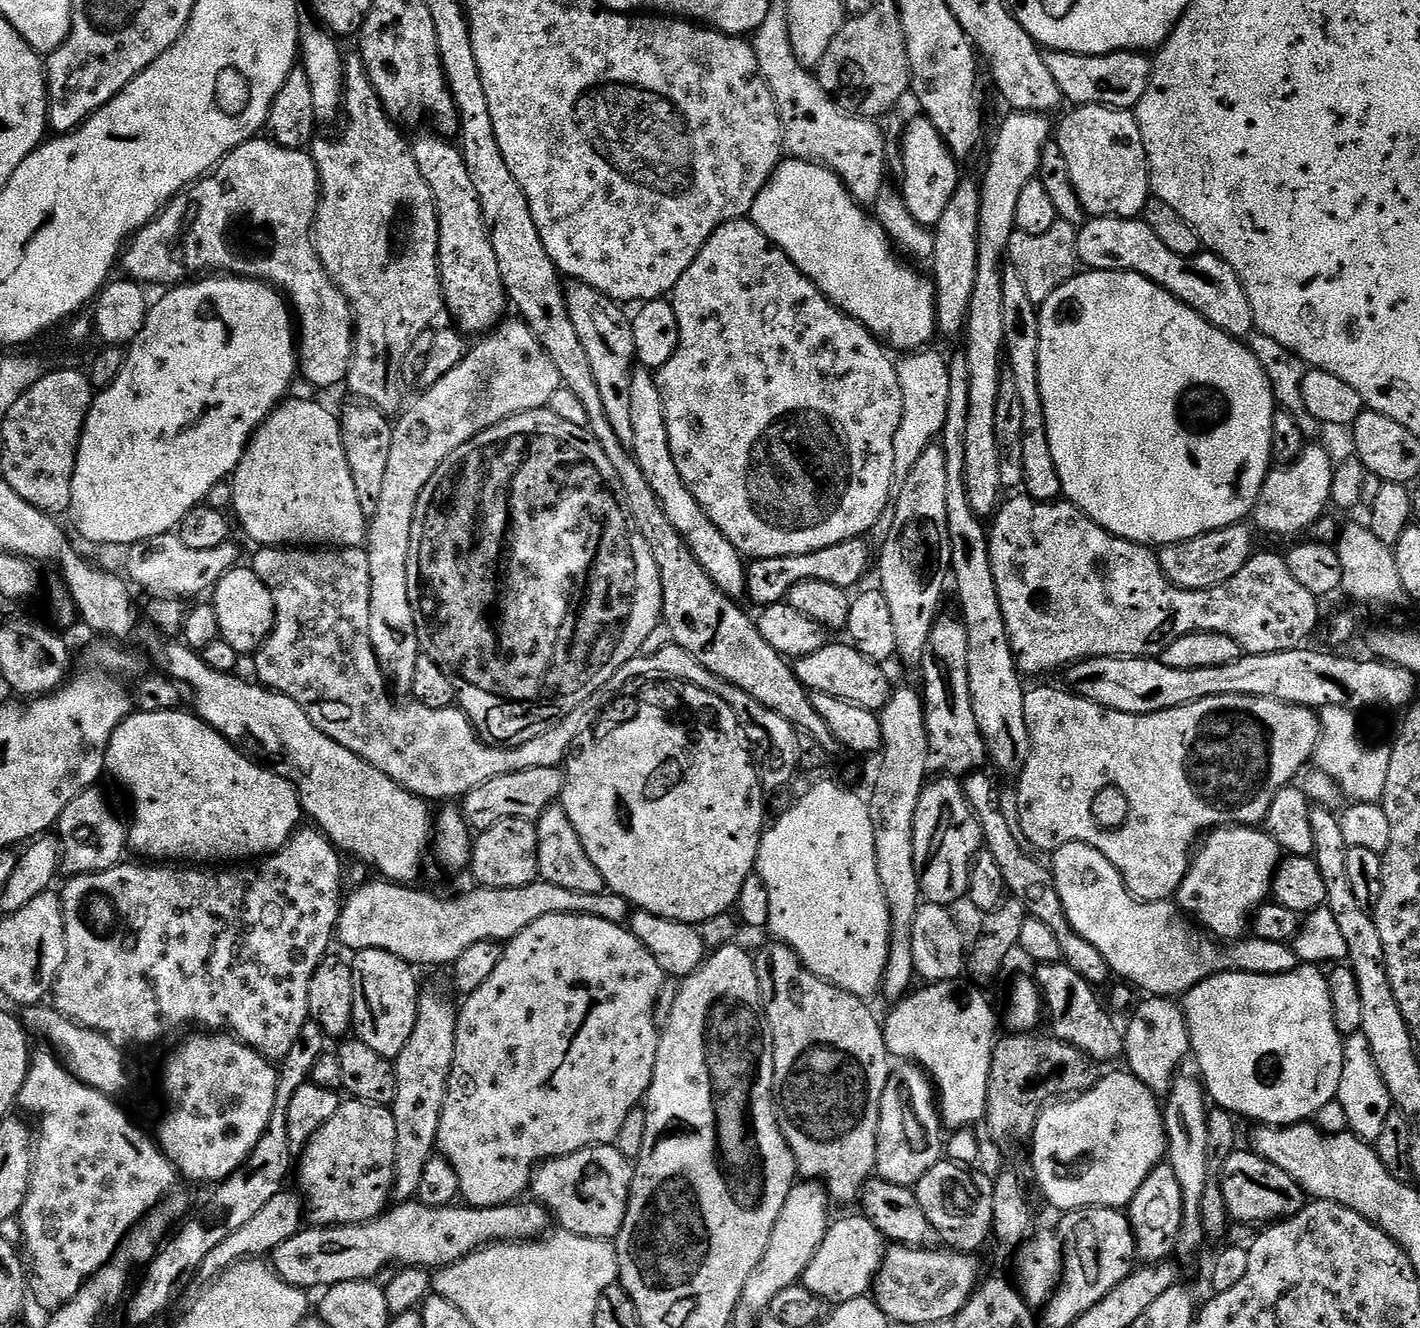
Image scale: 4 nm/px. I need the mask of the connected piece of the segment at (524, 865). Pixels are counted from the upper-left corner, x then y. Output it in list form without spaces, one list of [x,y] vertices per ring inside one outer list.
[[[506,818],[483,829],[472,845],[471,871],[476,871],[475,883],[482,888],[517,888],[536,881],[538,866],[538,834],[531,820]]]

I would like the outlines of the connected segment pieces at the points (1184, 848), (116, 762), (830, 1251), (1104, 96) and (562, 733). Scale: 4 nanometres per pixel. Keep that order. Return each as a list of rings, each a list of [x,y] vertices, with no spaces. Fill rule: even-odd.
[[[1029,687],[1024,694],[1024,709],[1026,710],[1026,730],[1030,734],[1030,754],[1026,758],[1026,766],[1022,770],[1022,774],[1018,778],[1018,784],[1020,784],[1020,789],[1016,792],[1016,800],[1020,803],[1020,828],[1018,824],[1018,832],[1021,837],[1029,845],[1033,844],[1036,848],[1041,848],[1045,854],[1051,854],[1056,851],[1056,849],[1066,846],[1067,844],[1088,844],[1094,850],[1101,852],[1106,859],[1108,859],[1118,871],[1120,871],[1121,876],[1124,878],[1124,885],[1132,891],[1132,895],[1136,897],[1137,900],[1143,900],[1145,902],[1158,902],[1159,900],[1171,901],[1175,897],[1176,892],[1182,886],[1182,882],[1186,878],[1188,873],[1188,865],[1190,863],[1190,857],[1194,852],[1194,845],[1207,833],[1209,830],[1215,830],[1218,828],[1226,828],[1229,826],[1260,826],[1263,825],[1266,814],[1270,810],[1270,806],[1274,802],[1274,798],[1286,787],[1289,787],[1293,783],[1292,780],[1300,771],[1304,768],[1304,763],[1311,761],[1313,759],[1314,753],[1316,751],[1316,744],[1320,741],[1320,718],[1319,715],[1311,708],[1299,708],[1293,704],[1283,704],[1277,700],[1271,700],[1270,698],[1258,698],[1257,696],[1215,696],[1214,698],[1202,698],[1198,702],[1193,704],[1187,704],[1181,708],[1171,708],[1170,710],[1162,710],[1161,712],[1155,712],[1154,714],[1146,714],[1145,716],[1139,716],[1138,714],[1126,714],[1125,712],[1119,712],[1118,710],[1110,710],[1109,708],[1104,708],[1100,704],[1095,704],[1092,700],[1088,700],[1084,696],[1077,694],[1075,691],[1069,690],[1067,687],[1064,688],[1031,688]],[[1107,787],[1116,787],[1126,796],[1129,802],[1129,818],[1123,827],[1118,828],[1113,831],[1108,831],[1095,821],[1093,813],[1093,803],[1094,798],[1098,794],[1102,793],[1102,790],[1106,790]]]
[[[136,710],[112,735],[106,768],[132,799],[128,848],[145,856],[148,862],[195,862],[200,866],[207,865],[207,860],[212,866],[228,866],[231,860],[252,862],[279,852],[302,820],[296,789],[271,768],[245,755],[199,716],[184,711]]]
[[[863,1214],[833,1219],[828,1225],[826,1238],[818,1246],[818,1254],[810,1258],[802,1285],[818,1299],[835,1306],[859,1296],[867,1297],[876,1282],[876,1275],[884,1261],[886,1241],[884,1236]]]
[[[1051,50],[1044,52],[1044,61],[1050,74],[1054,77],[1054,82],[1058,82],[1058,90],[1065,101],[1069,100],[1072,106],[1102,106],[1103,108],[1118,108],[1121,110],[1135,109],[1139,104],[1142,94],[1150,86],[1152,77],[1153,61],[1148,60],[1143,51],[1138,52],[1111,52],[1105,56],[1083,56],[1073,52],[1054,52]]]
[[[264,546],[259,549],[260,552],[250,561],[250,567],[253,572],[258,574],[258,578],[262,578],[264,585],[270,590],[270,594],[276,603],[276,624],[272,627],[268,640],[260,647],[259,652],[255,653],[256,660],[256,676],[265,688],[272,689],[273,692],[281,692],[284,696],[289,696],[294,702],[298,702],[298,706],[302,706],[304,713],[310,718],[310,722],[314,722],[314,726],[318,726],[318,730],[322,730],[322,734],[326,734],[330,738],[334,738],[334,742],[338,742],[338,746],[346,746],[346,750],[350,750],[354,754],[358,754],[358,758],[362,758],[366,762],[370,762],[370,766],[374,766],[378,770],[382,770],[382,774],[386,774],[394,782],[398,782],[407,792],[411,792],[414,796],[419,796],[425,802],[433,802],[432,800],[444,800],[440,802],[452,802],[455,798],[463,798],[467,792],[474,790],[478,786],[482,786],[486,782],[490,782],[494,778],[502,778],[506,774],[518,774],[522,770],[542,770],[543,768],[560,768],[567,761],[570,753],[573,751],[574,745],[581,739],[580,735],[588,728],[588,723],[607,706],[608,700],[612,700],[616,696],[616,692],[620,692],[627,686],[631,680],[648,680],[651,676],[665,676],[668,680],[681,680],[684,686],[688,688],[697,688],[700,692],[710,694],[714,698],[722,698],[722,702],[726,702],[726,706],[730,706],[730,710],[734,710],[734,714],[738,718],[743,735],[746,737],[747,743],[750,745],[751,751],[755,753],[759,759],[755,761],[756,773],[760,779],[760,785],[769,793],[776,792],[779,788],[784,788],[792,780],[792,775],[797,775],[798,765],[800,763],[800,751],[798,750],[798,742],[796,741],[798,732],[792,727],[790,722],[786,722],[786,718],[782,718],[782,714],[774,714],[774,710],[766,710],[766,706],[762,706],[762,702],[758,702],[754,698],[750,698],[750,694],[746,694],[746,690],[738,690],[738,686],[734,686],[730,682],[720,680],[714,674],[710,674],[710,670],[706,670],[706,666],[702,666],[702,662],[698,662],[698,658],[694,658],[690,654],[686,654],[686,650],[682,650],[682,646],[671,643],[667,644],[662,650],[658,650],[658,654],[653,656],[636,656],[630,662],[626,662],[626,666],[622,666],[618,670],[618,674],[614,674],[614,678],[602,686],[602,690],[598,690],[594,694],[590,694],[590,698],[586,698],[586,702],[582,702],[582,706],[578,706],[570,714],[566,714],[562,720],[558,720],[552,729],[546,730],[545,733],[539,734],[538,738],[533,738],[516,748],[491,747],[485,741],[481,740],[476,732],[474,725],[468,720],[468,715],[460,709],[459,706],[451,706],[446,709],[430,709],[417,702],[409,702],[410,704],[396,705],[392,701],[392,696],[388,693],[390,689],[389,681],[386,679],[384,671],[380,668],[378,658],[374,654],[374,646],[370,642],[370,562],[368,561],[367,551],[363,547],[356,548],[337,548],[335,550],[309,550],[304,546]]]

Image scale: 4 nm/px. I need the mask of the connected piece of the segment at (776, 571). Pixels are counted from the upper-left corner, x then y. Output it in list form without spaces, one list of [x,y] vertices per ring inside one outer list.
[[[857,538],[838,542],[829,548],[814,550],[810,554],[798,554],[797,556],[779,556],[778,558],[762,558],[752,560],[746,568],[746,600],[757,604],[757,609],[763,610],[772,604],[782,604],[787,601],[788,592],[794,586],[798,586],[807,580],[818,582],[830,582],[830,586],[838,586],[845,590],[852,587],[868,572],[868,567],[873,567],[874,552],[868,549],[867,539]]]

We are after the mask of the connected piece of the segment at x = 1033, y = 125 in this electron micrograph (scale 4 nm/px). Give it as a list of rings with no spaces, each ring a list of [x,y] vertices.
[[[1015,110],[1009,111],[1007,114],[1009,116],[1001,122],[1000,129],[996,132],[996,141],[992,144],[992,153],[989,154],[988,165],[984,168],[984,180],[979,181],[978,270],[974,274],[974,294],[970,294],[968,322],[962,333],[962,341],[964,340],[965,344],[963,344],[962,350],[966,354],[970,366],[970,419],[966,426],[966,490],[970,494],[970,506],[974,506],[974,510],[981,518],[991,517],[997,511],[998,501],[1002,496],[1002,489],[998,482],[998,442],[994,436],[994,412],[998,402],[1002,353],[1005,351],[1006,325],[1004,324],[1002,307],[1002,282],[1006,271],[1010,238],[1016,231],[1014,213],[1018,211],[1018,197],[1026,187],[1026,182],[1037,179],[1042,150],[1054,136],[1054,124],[1048,121],[1051,119],[1047,115]]]

